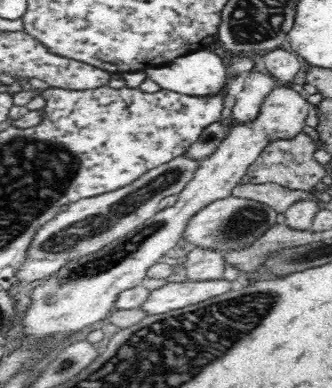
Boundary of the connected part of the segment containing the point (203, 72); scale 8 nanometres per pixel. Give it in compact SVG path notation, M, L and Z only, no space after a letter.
M207 49L177 57L167 64L145 70L149 78L161 88L192 97L214 97L226 93L227 71L228 67L224 65L224 61Z

